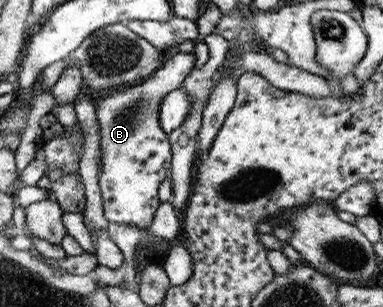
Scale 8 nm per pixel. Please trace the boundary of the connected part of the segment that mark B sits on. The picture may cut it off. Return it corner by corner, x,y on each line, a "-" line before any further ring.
175,53
169,62
161,64
151,76
142,79
131,87
121,87
111,92
99,95
94,102
95,117
99,125
99,173
97,173
100,197
103,205
103,215
108,222
133,224
135,226
149,225
155,208
159,205
157,188
159,182
170,170
171,145
168,134
157,124
159,102
165,93
180,88
183,78
192,71
195,56
191,53

